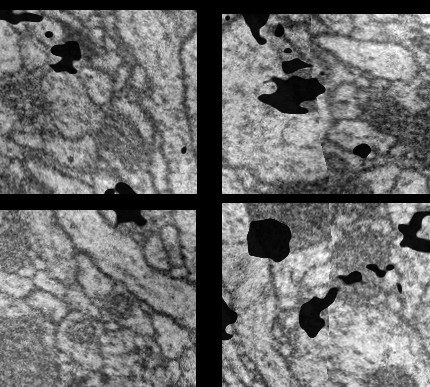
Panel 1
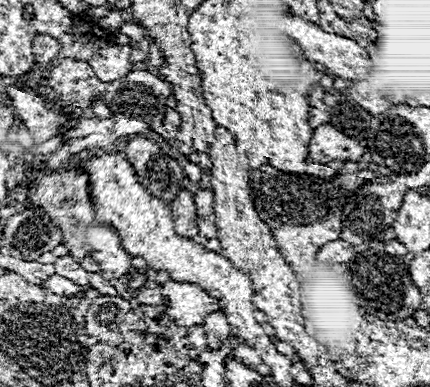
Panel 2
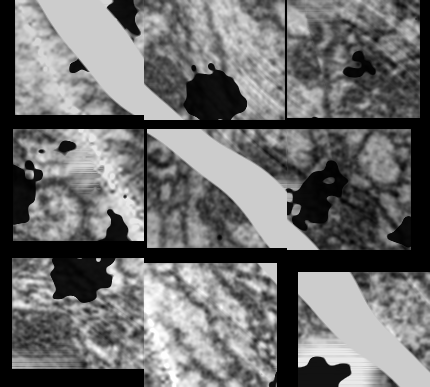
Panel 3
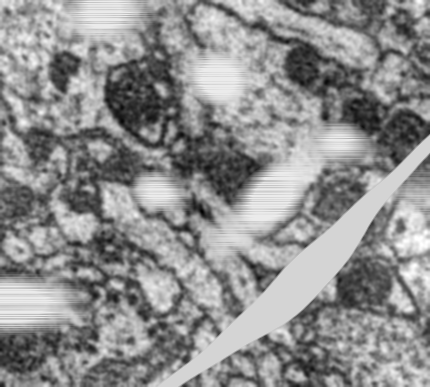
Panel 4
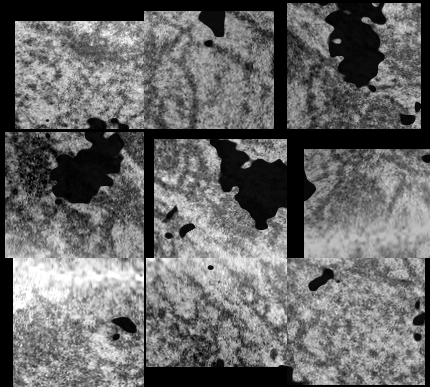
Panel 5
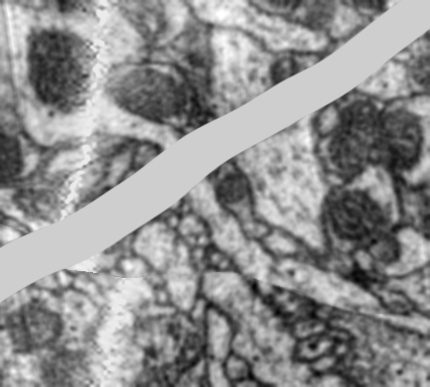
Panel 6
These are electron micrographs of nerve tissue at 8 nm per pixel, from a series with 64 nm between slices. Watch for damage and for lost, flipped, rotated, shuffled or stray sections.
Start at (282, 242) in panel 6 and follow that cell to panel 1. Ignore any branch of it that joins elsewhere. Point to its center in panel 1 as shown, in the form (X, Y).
(317, 277)

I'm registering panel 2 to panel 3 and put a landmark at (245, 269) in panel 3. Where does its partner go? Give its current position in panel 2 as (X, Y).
(300, 251)

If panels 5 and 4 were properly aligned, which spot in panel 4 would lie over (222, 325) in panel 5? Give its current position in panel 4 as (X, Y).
(198, 319)

